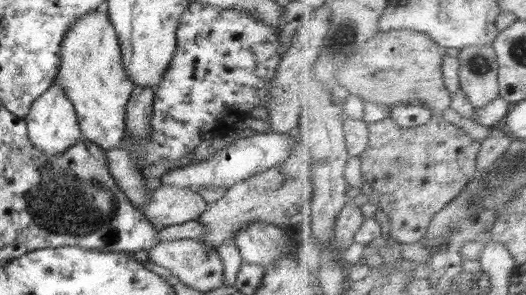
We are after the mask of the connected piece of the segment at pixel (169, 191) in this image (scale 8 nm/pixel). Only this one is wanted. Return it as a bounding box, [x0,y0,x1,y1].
[139,184,208,230]

